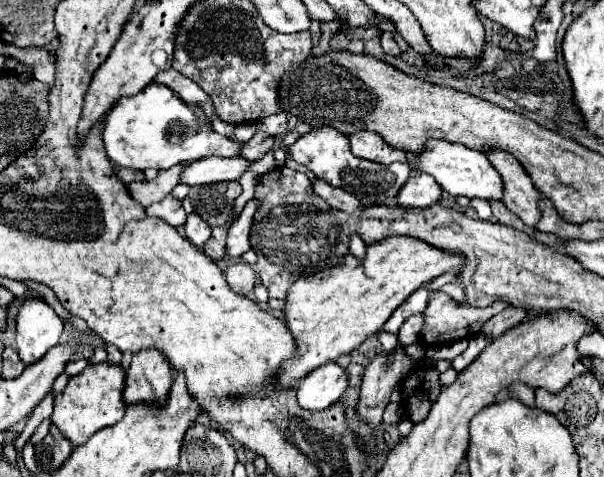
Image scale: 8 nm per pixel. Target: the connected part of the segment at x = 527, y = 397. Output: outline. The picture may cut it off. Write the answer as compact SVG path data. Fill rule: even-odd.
M516 383L516 393L514 393L514 397L516 399L520 399L522 403L526 403L526 405L534 405L534 389L532 387L528 387L526 383Z

